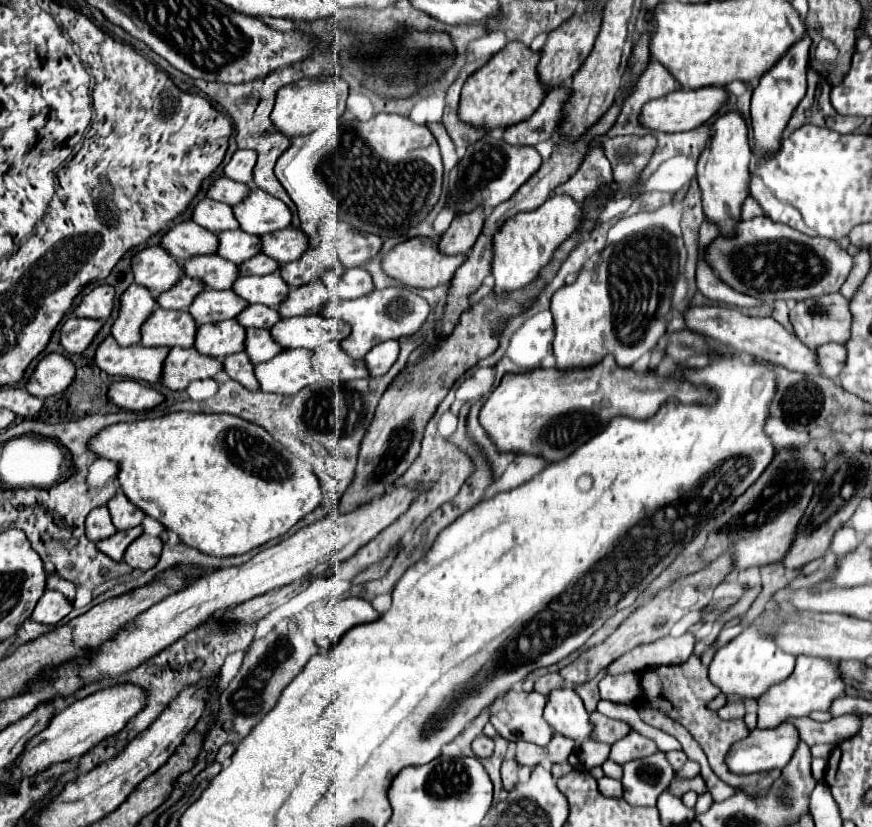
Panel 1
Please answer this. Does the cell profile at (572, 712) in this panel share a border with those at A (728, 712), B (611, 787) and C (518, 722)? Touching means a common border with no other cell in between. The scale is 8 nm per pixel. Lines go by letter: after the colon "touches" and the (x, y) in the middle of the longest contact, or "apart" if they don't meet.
A: apart
B: apart
C: touches (543, 716)

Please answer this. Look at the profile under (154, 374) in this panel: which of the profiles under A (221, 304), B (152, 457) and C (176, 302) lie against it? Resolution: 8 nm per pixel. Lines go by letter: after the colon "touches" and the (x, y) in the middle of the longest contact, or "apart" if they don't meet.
A: apart
B: apart
C: apart

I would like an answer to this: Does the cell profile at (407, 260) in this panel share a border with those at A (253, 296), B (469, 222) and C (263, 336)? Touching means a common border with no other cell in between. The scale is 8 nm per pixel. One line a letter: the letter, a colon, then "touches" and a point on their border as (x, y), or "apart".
A: apart
B: touches (446, 253)
C: apart

